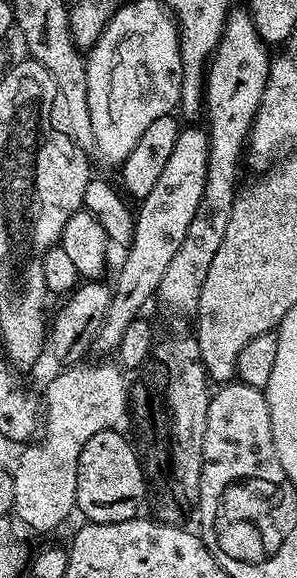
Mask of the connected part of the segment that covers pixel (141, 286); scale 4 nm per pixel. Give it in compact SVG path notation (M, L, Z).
M182 128L175 139L175 147L155 187L151 187L146 197L140 198L135 209L133 222L133 240L124 250L125 262L117 273L117 282L112 282L111 303L107 307L107 315L103 319L101 329L97 333L96 348L116 351L119 339L123 339L123 331L136 317L142 316L145 304L154 300L159 283L163 279L163 271L167 271L175 251L179 251L187 227L191 227L191 219L195 219L195 210L199 207L199 199L203 199L203 187L207 183L207 159L209 158L209 135L204 128Z

